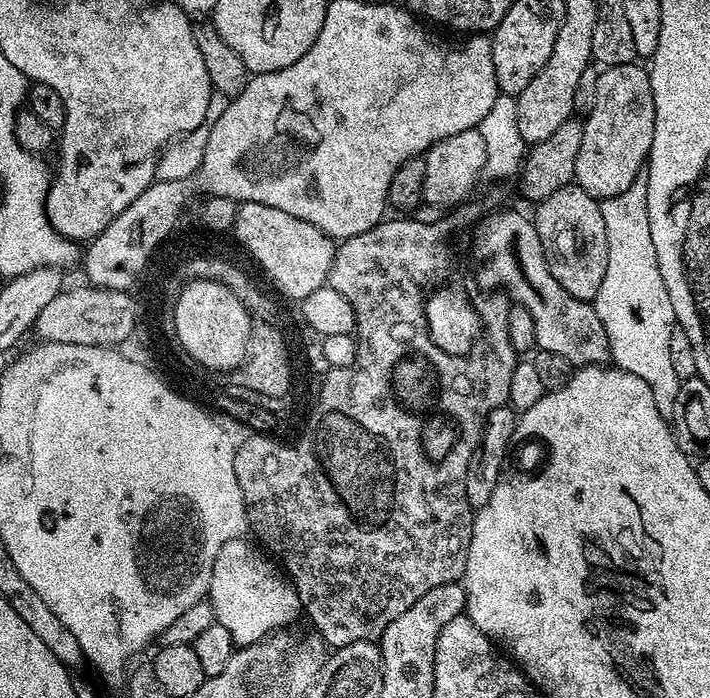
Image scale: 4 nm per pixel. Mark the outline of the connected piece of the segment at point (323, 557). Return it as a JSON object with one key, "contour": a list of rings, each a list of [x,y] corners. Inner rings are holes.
{"contour":[[[464,210],[449,211],[434,222],[418,222],[413,218],[407,220],[385,218],[370,230],[354,234],[350,239],[341,240],[336,244],[327,287],[338,290],[338,294],[342,294],[342,298],[346,298],[346,302],[354,306],[356,357],[354,362],[350,362],[350,366],[331,369],[322,377],[320,392],[324,400],[328,400],[328,436],[304,436],[304,444],[300,444],[300,448],[276,448],[276,444],[268,444],[268,439],[263,434],[257,434],[246,437],[234,448],[234,474],[242,490],[242,502],[246,506],[251,535],[282,565],[283,571],[296,589],[303,615],[306,620],[308,616],[309,622],[312,623],[309,625],[332,650],[363,640],[379,641],[386,626],[390,626],[390,622],[394,622],[398,614],[406,614],[406,610],[410,610],[410,606],[414,606],[414,602],[418,602],[422,594],[434,590],[434,586],[455,584],[464,575],[474,515],[474,509],[466,502],[468,469],[473,465],[474,453],[479,449],[480,435],[490,410],[503,408],[508,404],[510,378],[514,378],[518,354],[486,352],[486,336],[476,336],[478,332],[476,318],[478,320],[482,318],[476,312],[509,310],[510,301],[500,290],[492,290],[485,294],[475,279],[468,277],[467,280],[460,273],[460,268],[456,265],[456,251],[460,248],[459,236],[468,227],[469,231],[474,224],[470,213],[460,211]],[[388,288],[408,288],[408,296],[412,299],[412,305],[409,308],[398,309],[389,324]]]}

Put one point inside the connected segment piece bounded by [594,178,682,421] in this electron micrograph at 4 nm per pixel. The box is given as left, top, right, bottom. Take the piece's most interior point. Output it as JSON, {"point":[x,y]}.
{"point":[632,304]}

